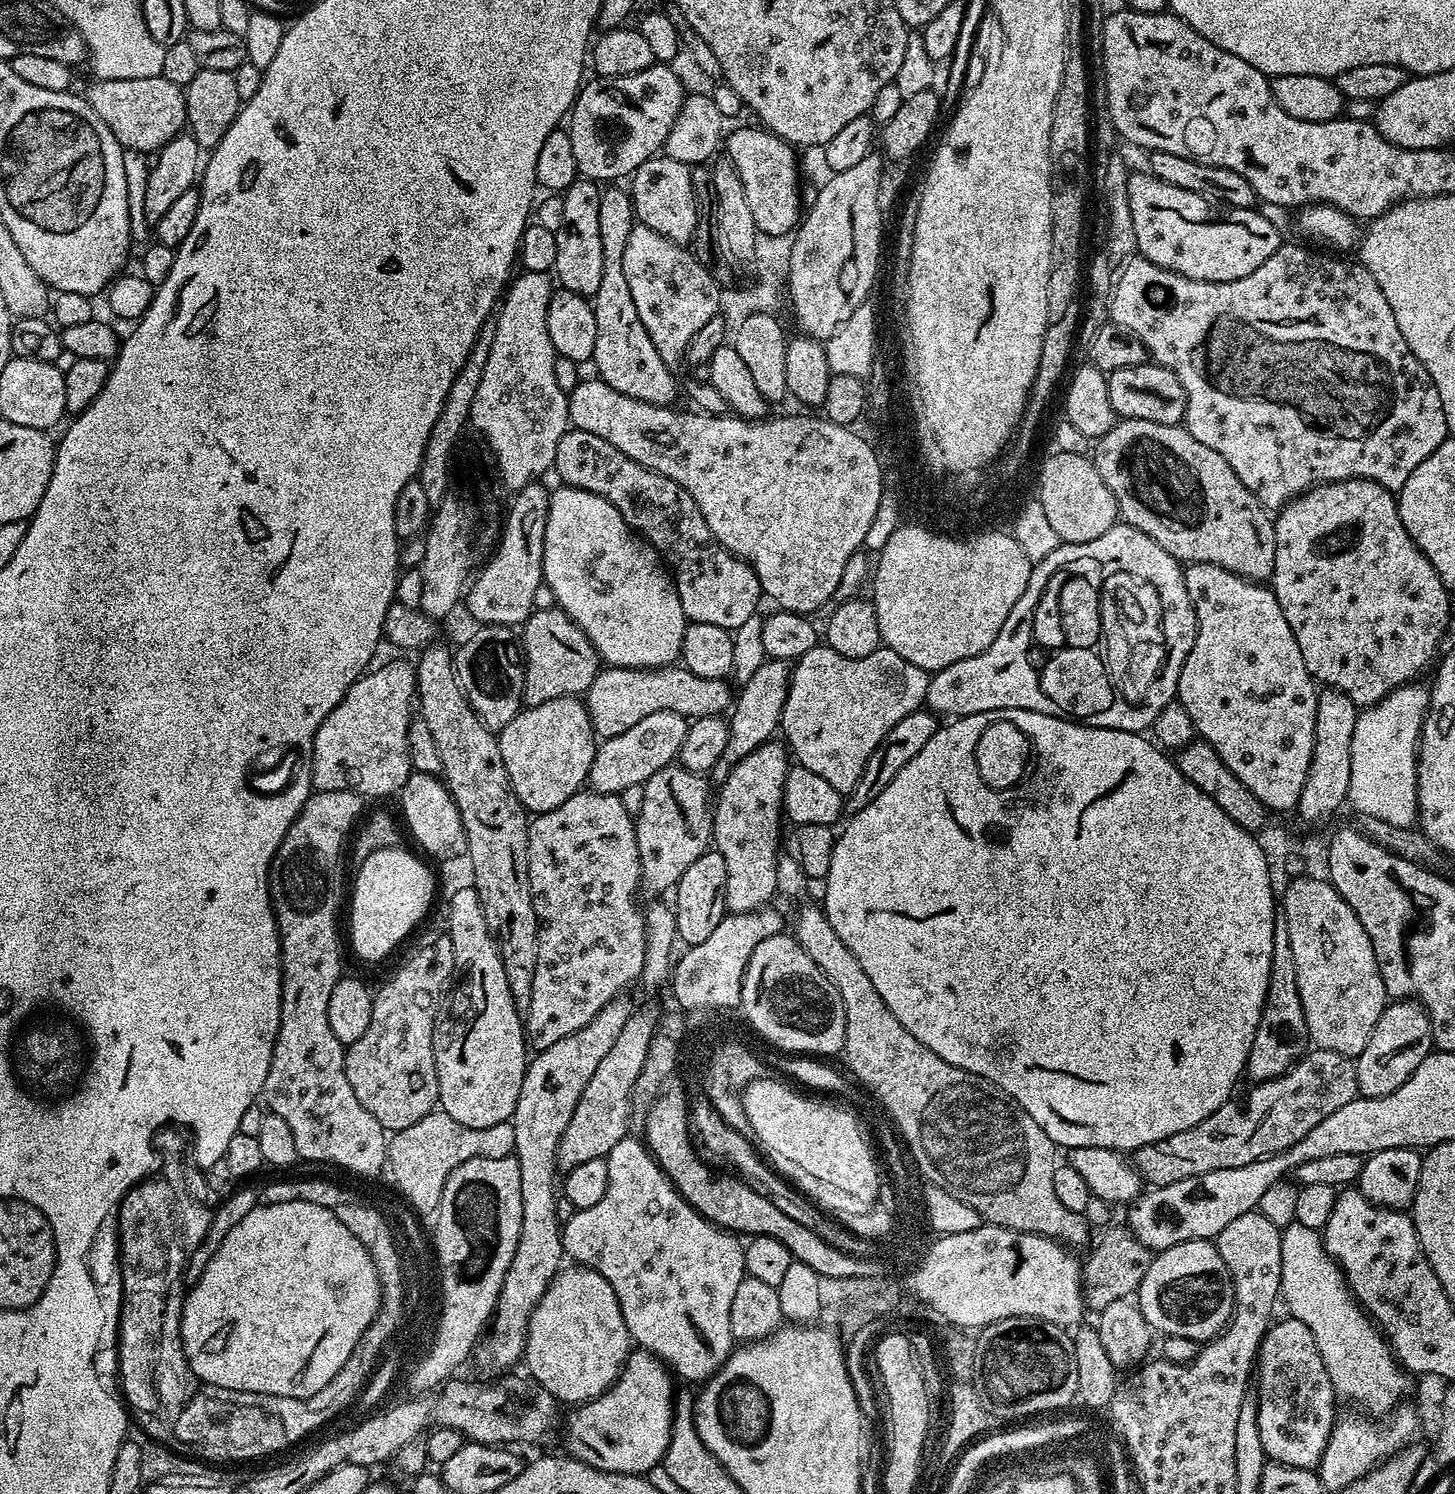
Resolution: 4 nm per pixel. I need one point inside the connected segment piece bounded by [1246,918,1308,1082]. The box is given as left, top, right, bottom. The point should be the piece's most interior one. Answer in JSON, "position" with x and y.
{"position":[1279,1042]}

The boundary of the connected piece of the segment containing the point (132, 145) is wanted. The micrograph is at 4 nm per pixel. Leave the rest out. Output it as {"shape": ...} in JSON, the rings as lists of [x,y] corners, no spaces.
{"shape":[[[165,76],[150,78],[126,78],[125,80],[93,79],[86,91],[88,104],[110,126],[110,134],[119,142],[121,148],[141,154],[159,153],[175,136],[185,131],[188,123],[185,89],[170,82]]]}

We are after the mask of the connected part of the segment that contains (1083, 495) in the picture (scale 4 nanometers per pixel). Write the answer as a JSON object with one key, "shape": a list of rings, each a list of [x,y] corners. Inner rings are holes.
{"shape":[[[1059,450],[1053,451],[1053,453],[1053,456],[1045,458],[1044,465],[1040,468],[1038,499],[1045,511],[1046,519],[1050,522],[1050,527],[1060,542],[1066,544],[1090,542],[1091,539],[1105,534],[1106,530],[1110,530],[1118,523],[1114,494],[1110,494],[1110,486],[1106,486],[1106,482],[1102,482],[1095,463],[1087,455],[1079,456]]]}

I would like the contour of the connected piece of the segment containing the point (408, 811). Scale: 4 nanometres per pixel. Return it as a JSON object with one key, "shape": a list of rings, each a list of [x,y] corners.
{"shape":[[[413,771],[398,793],[399,800],[400,808],[404,811],[403,823],[406,828],[408,823],[413,838],[420,843],[421,853],[429,852],[430,855],[437,856],[436,860],[440,862],[467,853],[466,830],[462,826],[458,806],[439,775]]]}

